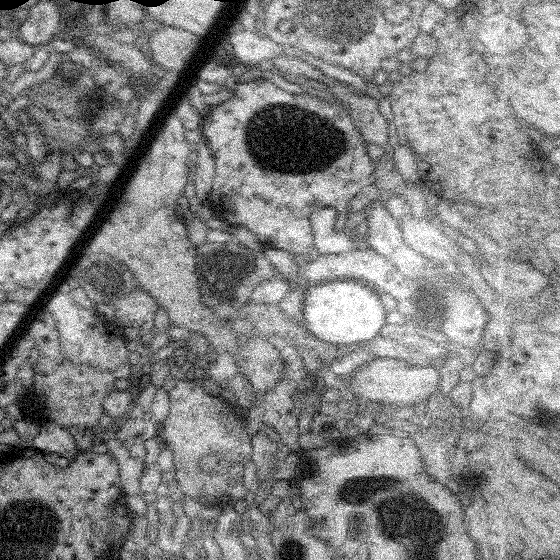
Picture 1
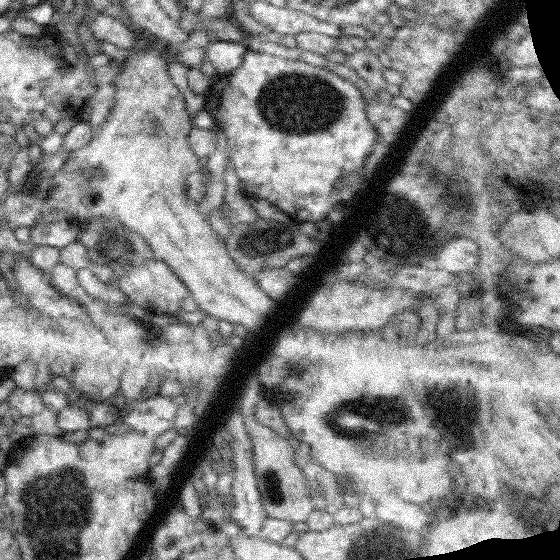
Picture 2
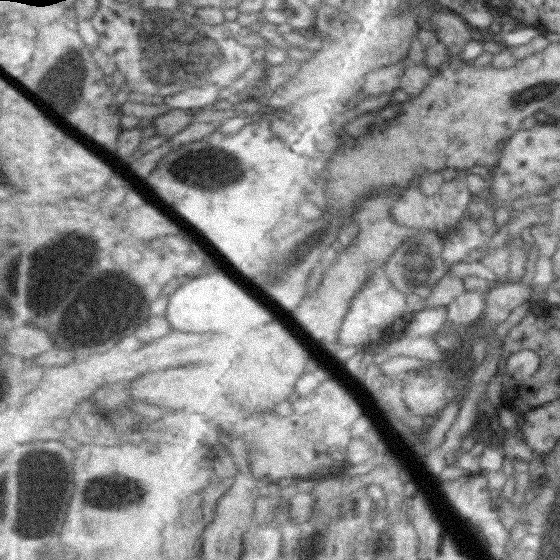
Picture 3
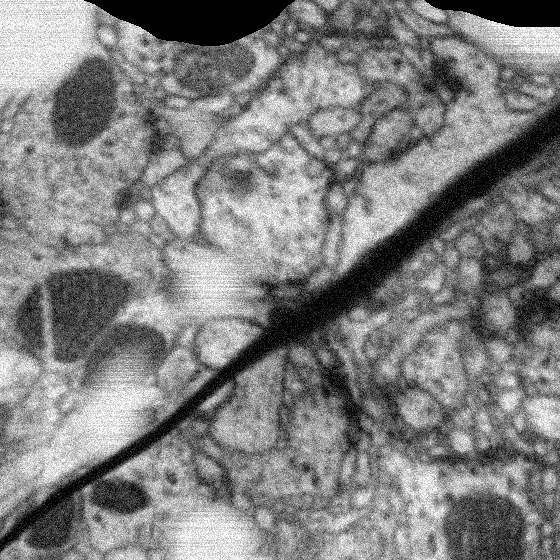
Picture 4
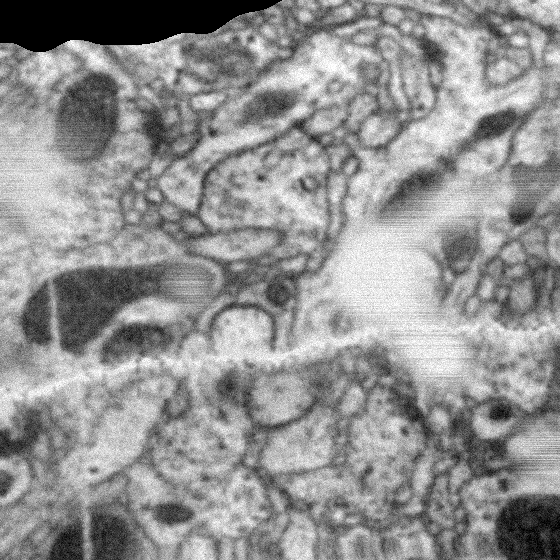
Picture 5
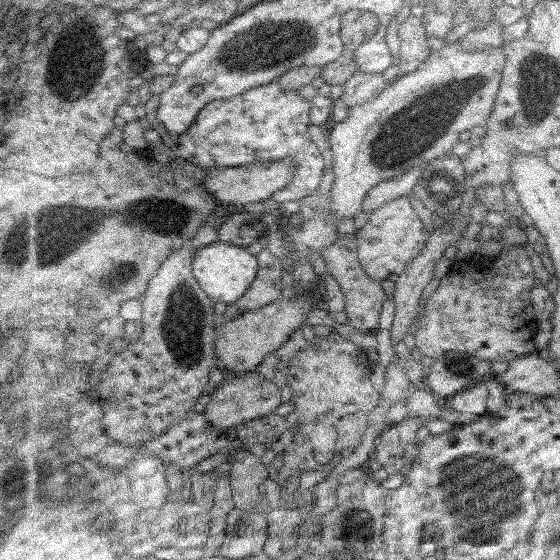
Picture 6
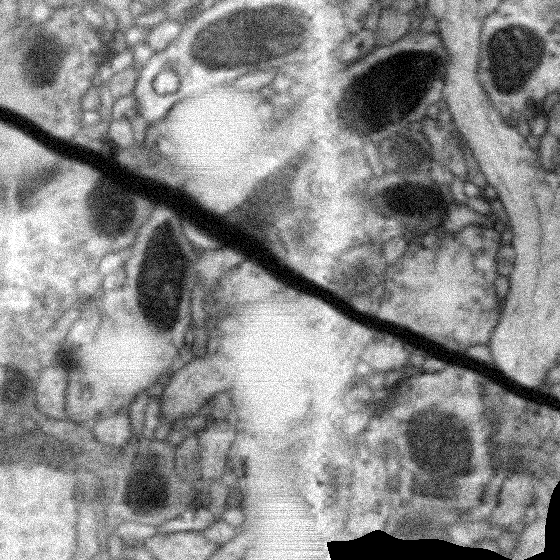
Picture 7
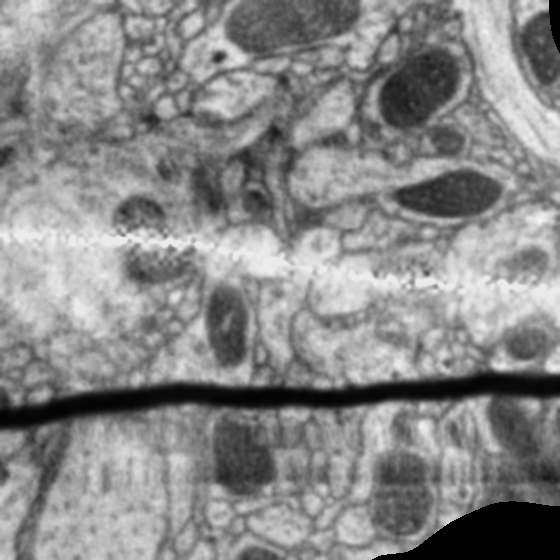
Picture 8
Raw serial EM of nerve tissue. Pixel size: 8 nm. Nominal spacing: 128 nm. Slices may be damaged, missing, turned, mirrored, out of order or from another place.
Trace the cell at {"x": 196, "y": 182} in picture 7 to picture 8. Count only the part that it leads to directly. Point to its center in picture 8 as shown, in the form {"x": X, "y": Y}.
{"x": 328, "y": 115}

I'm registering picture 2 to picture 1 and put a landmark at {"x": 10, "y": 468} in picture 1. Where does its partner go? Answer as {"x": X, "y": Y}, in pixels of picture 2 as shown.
{"x": 31, "y": 455}

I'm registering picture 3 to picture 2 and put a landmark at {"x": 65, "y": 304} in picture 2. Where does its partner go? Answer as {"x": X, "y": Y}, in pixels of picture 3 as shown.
{"x": 463, "y": 335}

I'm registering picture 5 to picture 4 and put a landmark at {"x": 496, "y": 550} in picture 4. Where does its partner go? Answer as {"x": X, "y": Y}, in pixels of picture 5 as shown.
{"x": 557, "y": 549}

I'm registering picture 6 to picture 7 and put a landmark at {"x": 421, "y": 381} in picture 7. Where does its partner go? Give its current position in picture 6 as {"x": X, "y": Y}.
{"x": 452, "y": 435}

